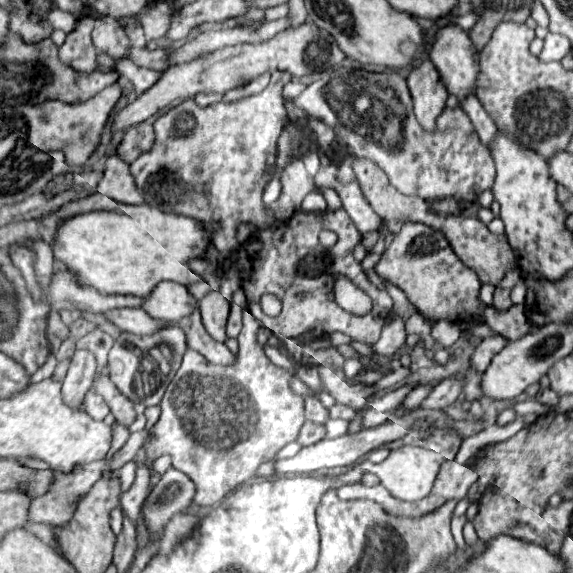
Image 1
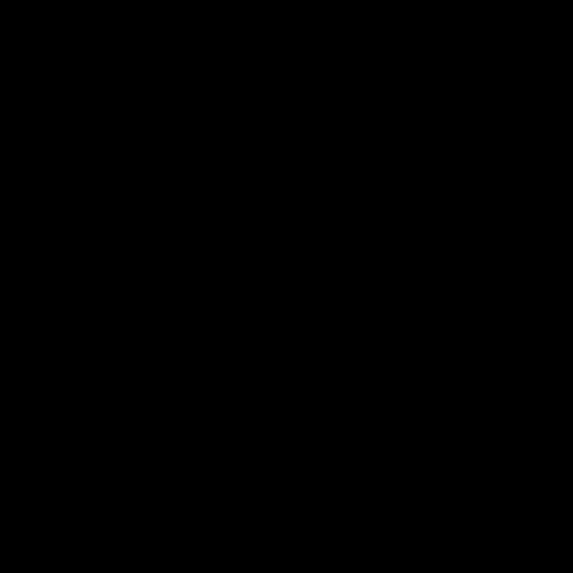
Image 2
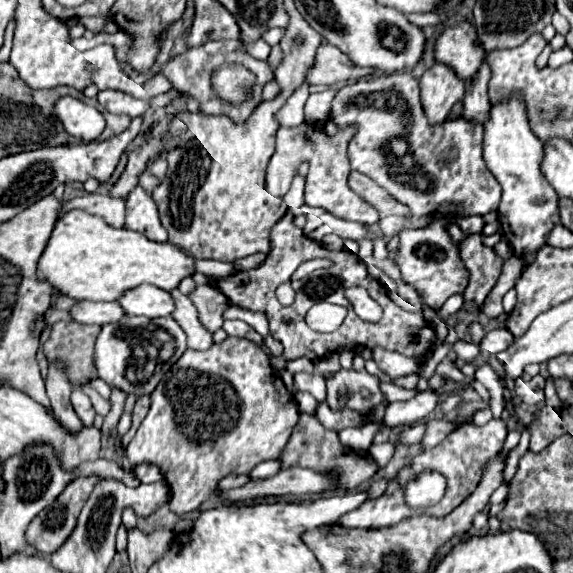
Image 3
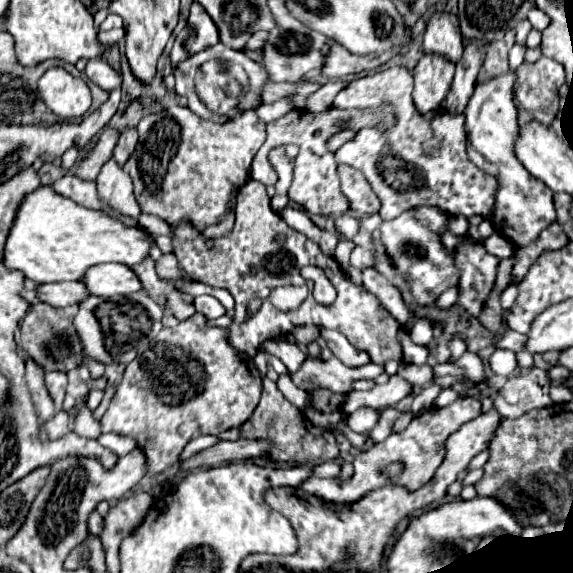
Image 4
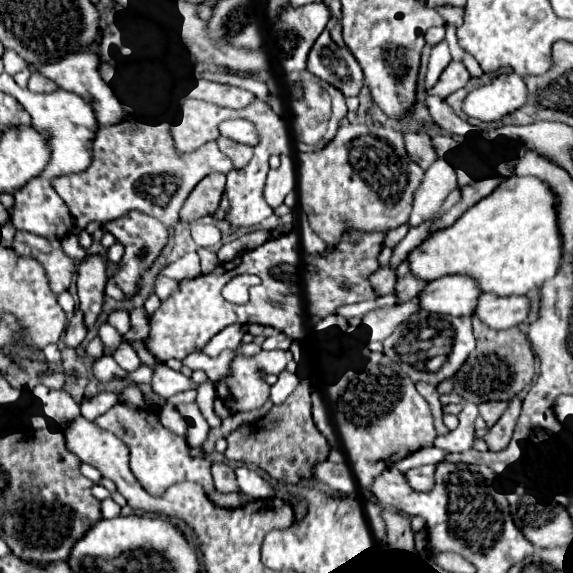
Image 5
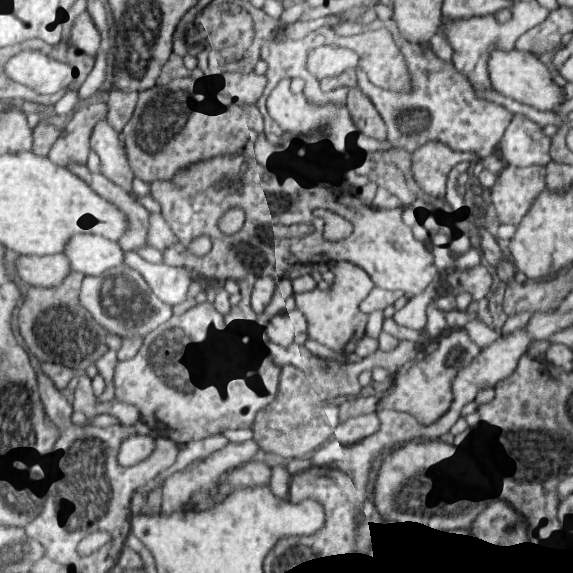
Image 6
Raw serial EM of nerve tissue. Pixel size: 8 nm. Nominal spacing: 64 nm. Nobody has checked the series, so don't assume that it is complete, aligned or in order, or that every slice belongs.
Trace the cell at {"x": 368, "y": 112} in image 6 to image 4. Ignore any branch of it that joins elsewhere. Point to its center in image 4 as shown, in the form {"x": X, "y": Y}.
{"x": 364, "y": 201}

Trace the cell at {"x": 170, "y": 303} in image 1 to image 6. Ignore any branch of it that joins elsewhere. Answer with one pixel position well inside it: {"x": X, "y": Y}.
{"x": 91, "y": 256}

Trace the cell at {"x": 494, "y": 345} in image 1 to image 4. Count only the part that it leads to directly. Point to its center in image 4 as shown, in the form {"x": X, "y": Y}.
{"x": 513, "y": 340}

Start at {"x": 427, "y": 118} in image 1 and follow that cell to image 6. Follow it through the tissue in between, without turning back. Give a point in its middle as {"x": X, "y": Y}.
{"x": 418, "y": 11}

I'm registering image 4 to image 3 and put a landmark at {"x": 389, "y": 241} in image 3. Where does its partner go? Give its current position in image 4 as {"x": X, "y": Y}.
{"x": 364, "y": 237}

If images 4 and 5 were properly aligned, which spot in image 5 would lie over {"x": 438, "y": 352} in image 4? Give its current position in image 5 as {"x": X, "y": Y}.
{"x": 129, "y": 353}

